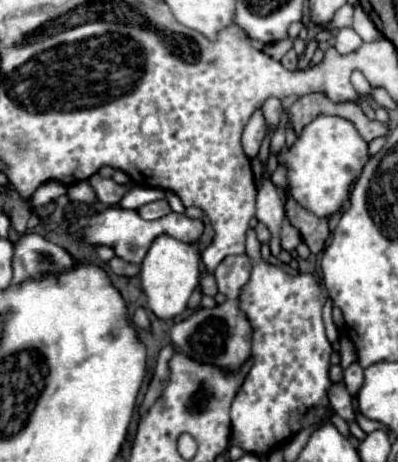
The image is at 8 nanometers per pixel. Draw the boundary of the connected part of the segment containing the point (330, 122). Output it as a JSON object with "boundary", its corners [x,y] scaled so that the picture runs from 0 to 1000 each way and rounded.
{"boundary":[[[799,251],[779,264],[739,316],[698,338],[704,355],[724,359],[729,420],[794,468],[829,468],[874,424],[874,407],[925,351],[925,312],[905,299],[884,264],[849,251]]]}

